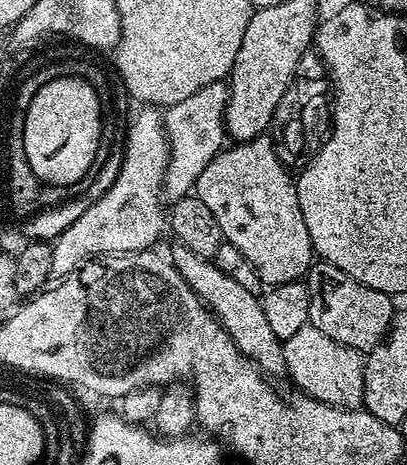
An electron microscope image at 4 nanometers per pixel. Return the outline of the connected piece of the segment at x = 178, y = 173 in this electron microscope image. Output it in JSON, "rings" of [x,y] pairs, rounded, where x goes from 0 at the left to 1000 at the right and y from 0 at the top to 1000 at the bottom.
{"rings":[[[538,172],[472,198],[457,215],[442,215],[430,228],[405,230],[403,269],[408,308],[418,314],[418,342],[398,389],[398,417],[410,428],[459,424],[474,411],[491,370],[501,370],[536,325],[548,320],[558,200],[558,178]]]}

